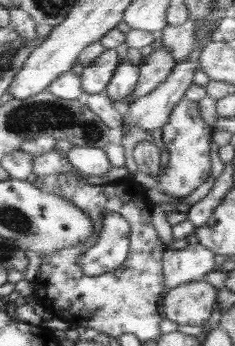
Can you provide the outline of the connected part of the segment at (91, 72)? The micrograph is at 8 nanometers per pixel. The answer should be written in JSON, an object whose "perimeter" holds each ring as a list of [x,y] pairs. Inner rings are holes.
{"perimeter":[[[106,49],[93,63],[83,67],[81,76],[85,95],[106,93],[120,61],[115,49]]]}

